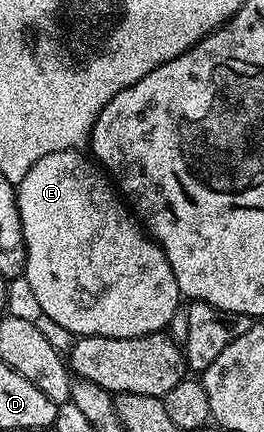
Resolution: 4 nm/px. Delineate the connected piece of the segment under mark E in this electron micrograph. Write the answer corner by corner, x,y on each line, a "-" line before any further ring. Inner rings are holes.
80,150
60,151
59,153
47,153
47,157
39,157
31,169
27,169
27,177
23,177
16,184
17,208
19,209
19,221
25,238
25,269
23,280
29,286
37,307
57,327
70,331
73,337
83,335
98,335
99,337
143,337
156,331
164,332
168,328
172,315
177,307
182,306
183,296
175,273
163,253
163,249
147,234
144,226
131,214
130,208
123,202
122,196
115,190
114,184
107,178
106,172
88,154

